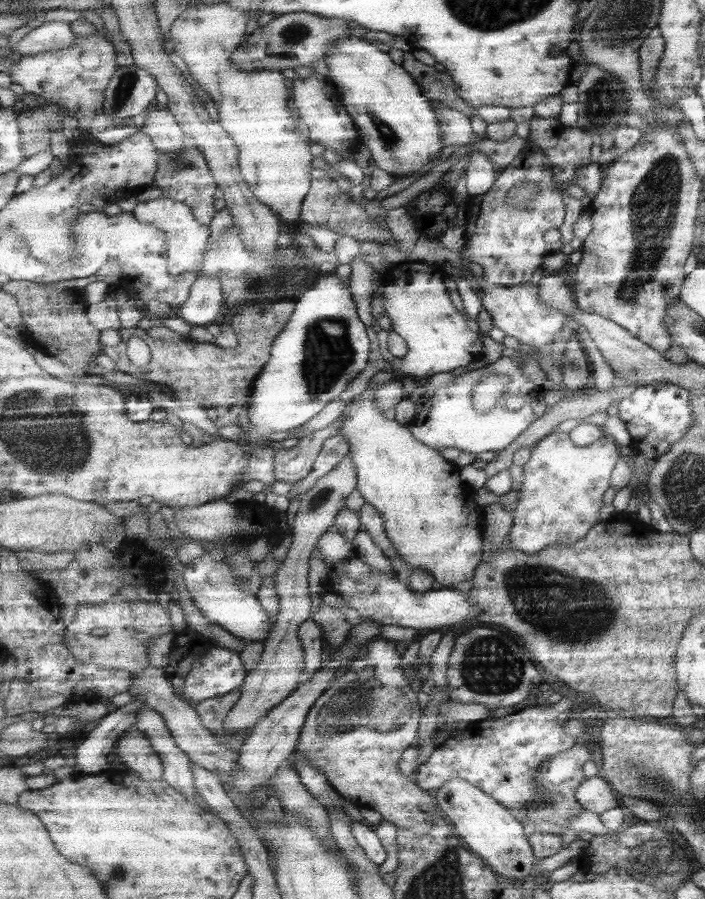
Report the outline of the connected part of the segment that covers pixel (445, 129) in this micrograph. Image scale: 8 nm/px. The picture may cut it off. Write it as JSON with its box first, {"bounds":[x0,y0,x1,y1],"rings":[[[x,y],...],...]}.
{"bounds":[435,106,483,148],"rings":[[[435,106],[435,112],[437,112],[437,118],[441,120],[441,132],[443,132],[445,146],[459,148],[459,146],[483,140],[483,138],[477,138],[477,134],[473,132],[471,116],[455,108],[447,108],[447,106]]]}

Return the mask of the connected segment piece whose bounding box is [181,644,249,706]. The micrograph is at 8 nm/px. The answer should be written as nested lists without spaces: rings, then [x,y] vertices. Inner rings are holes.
[[[217,644],[211,648],[211,652],[199,660],[195,664],[195,670],[187,676],[187,680],[183,680],[183,696],[181,700],[185,700],[187,704],[201,704],[209,698],[215,698],[215,696],[223,696],[223,694],[229,694],[233,692],[235,688],[241,690],[245,680],[249,676],[249,670],[245,668],[245,660],[241,660],[241,654],[239,652],[231,652],[227,648],[219,648]]]

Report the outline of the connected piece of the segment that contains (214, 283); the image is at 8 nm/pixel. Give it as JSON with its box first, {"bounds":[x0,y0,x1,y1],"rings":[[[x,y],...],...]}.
{"bounds":[177,276,225,328],"rings":[[[199,276],[199,280],[191,290],[189,300],[177,310],[177,316],[195,326],[205,328],[207,324],[213,324],[215,318],[221,316],[223,308],[225,308],[225,296],[221,280],[213,276]]]}

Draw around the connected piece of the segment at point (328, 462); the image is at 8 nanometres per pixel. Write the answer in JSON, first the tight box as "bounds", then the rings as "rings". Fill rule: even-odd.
{"bounds":[287,434,351,500],"rings":[[[337,434],[331,440],[327,440],[317,462],[315,462],[315,466],[313,466],[313,472],[307,478],[303,478],[301,482],[293,484],[287,498],[291,500],[293,496],[305,496],[307,492],[311,492],[315,488],[315,484],[323,476],[327,476],[331,470],[335,470],[349,454],[351,454],[351,446],[349,446],[349,438],[345,434]]]}

